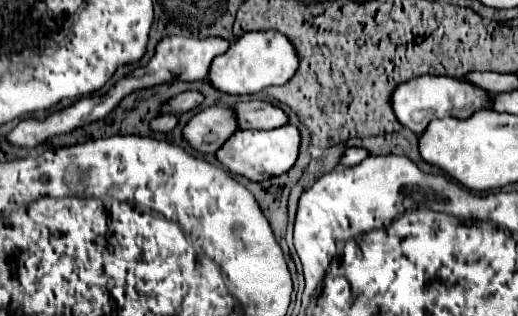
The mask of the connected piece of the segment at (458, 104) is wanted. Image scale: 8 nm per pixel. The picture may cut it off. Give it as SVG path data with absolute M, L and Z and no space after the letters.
M422 75L416 79L410 79L406 83L400 83L390 97L390 105L392 111L396 115L396 119L406 125L408 129L412 129L416 135L420 135L428 123L432 119L440 119L440 117L470 117L470 113L478 111L478 109L488 109L490 105L490 93L486 93L484 89L478 89L462 79L456 77L436 77L436 75Z

